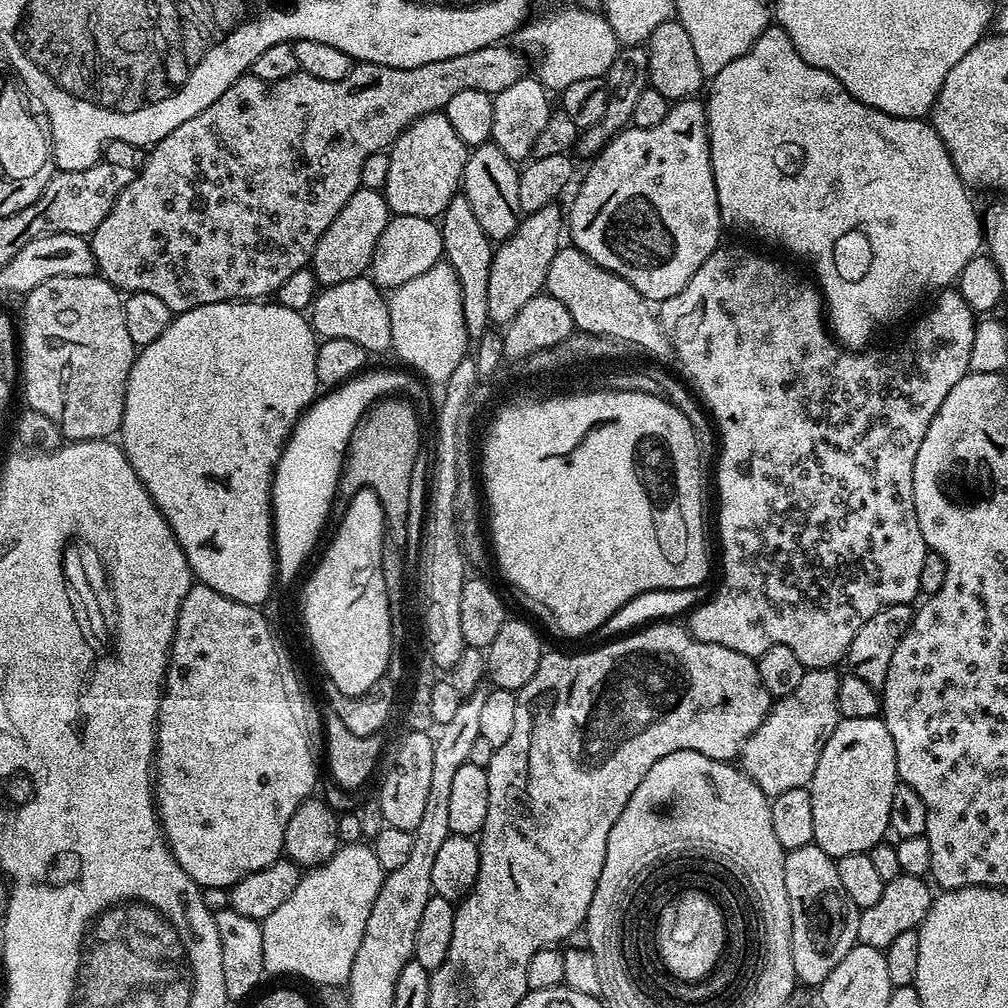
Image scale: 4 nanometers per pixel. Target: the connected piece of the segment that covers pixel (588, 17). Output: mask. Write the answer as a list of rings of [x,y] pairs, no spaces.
[[[573,6],[554,13],[549,20],[532,23],[525,23],[515,33],[515,47],[529,57],[532,55],[540,59],[536,64],[535,75],[545,88],[556,94],[563,92],[573,82],[582,82],[582,78],[607,77],[610,66],[622,47],[606,16],[596,10]]]

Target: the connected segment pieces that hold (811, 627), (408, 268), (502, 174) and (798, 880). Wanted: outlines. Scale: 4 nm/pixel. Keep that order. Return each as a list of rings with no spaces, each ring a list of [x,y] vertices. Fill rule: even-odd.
[[[721,246],[710,254],[710,258],[706,258],[706,262],[702,262],[702,266],[698,266],[694,278],[690,278],[690,282],[679,294],[674,298],[659,301],[658,304],[660,329],[664,331],[669,349],[674,353],[674,356],[676,352],[681,366],[684,367],[685,374],[696,383],[697,389],[695,388],[695,391],[698,393],[699,399],[706,405],[707,411],[718,429],[718,463],[715,468],[717,467],[716,488],[720,491],[720,548],[724,551],[724,577],[720,580],[720,589],[717,592],[713,591],[710,598],[700,604],[699,607],[692,608],[686,620],[686,627],[694,638],[698,638],[702,642],[714,642],[714,646],[726,646],[726,650],[738,650],[738,654],[746,654],[753,658],[766,654],[766,650],[770,650],[770,646],[790,646],[790,650],[794,650],[798,662],[802,662],[802,666],[806,670],[809,668],[830,668],[839,665],[839,660],[841,663],[847,657],[850,642],[854,642],[854,634],[858,634],[858,630],[862,630],[862,626],[866,626],[866,622],[870,622],[870,618],[874,618],[874,614],[884,611],[886,606],[912,604],[915,601],[915,596],[919,597],[921,595],[918,578],[922,574],[922,558],[926,558],[926,554],[930,549],[922,538],[922,530],[918,526],[918,514],[914,506],[914,490],[912,489],[914,458],[918,458],[918,446],[922,446],[922,438],[926,438],[926,430],[930,426],[934,414],[938,414],[938,406],[942,406],[946,394],[950,394],[950,390],[954,390],[954,385],[962,377],[968,375],[970,371],[970,350],[974,346],[974,332],[978,323],[977,313],[973,312],[970,305],[960,297],[959,291],[944,290],[933,299],[937,300],[933,302],[932,309],[913,326],[912,333],[905,338],[904,344],[890,349],[885,356],[880,352],[872,352],[873,350],[845,350],[834,339],[826,323],[826,309],[819,291],[811,283],[809,284],[803,284],[794,273],[787,272],[778,261],[771,260],[768,256],[759,256],[758,253],[751,252],[748,248]]]
[[[398,216],[389,219],[386,230],[378,238],[378,244],[372,255],[370,278],[381,290],[394,290],[418,274],[426,274],[430,266],[441,263],[444,255],[440,225],[427,216]]]
[[[494,143],[480,144],[468,153],[468,161],[464,167],[462,181],[462,195],[470,202],[474,209],[474,218],[478,218],[479,225],[488,235],[489,240],[499,242],[514,234],[516,225],[522,219],[518,206],[518,178],[520,168],[517,161],[506,158],[502,150]]]
[[[816,843],[798,846],[785,851],[786,862],[786,895],[790,897],[790,918],[792,919],[792,949],[794,950],[794,974],[801,985],[813,984],[819,986],[824,979],[850,954],[850,950],[858,943],[858,922],[861,909],[846,894],[841,879],[838,878],[836,860],[826,850],[822,850]]]

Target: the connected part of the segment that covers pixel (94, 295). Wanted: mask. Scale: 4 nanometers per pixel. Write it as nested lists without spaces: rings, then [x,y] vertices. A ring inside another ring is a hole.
[[[99,274],[59,276],[42,282],[42,286],[27,293],[23,300],[24,328],[22,324],[18,336],[18,364],[22,369],[22,382],[24,378],[25,405],[50,418],[65,441],[115,437],[122,422],[126,382],[138,351],[126,331],[121,293]]]

